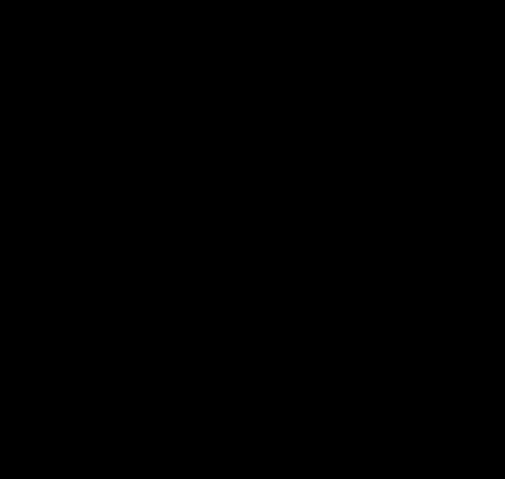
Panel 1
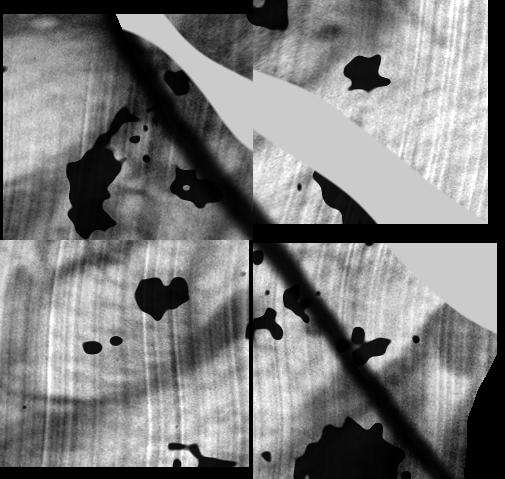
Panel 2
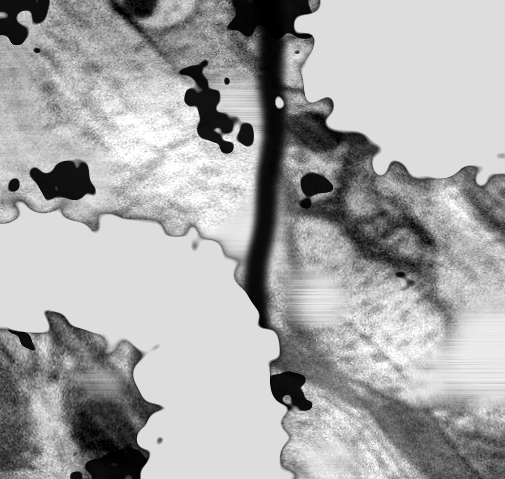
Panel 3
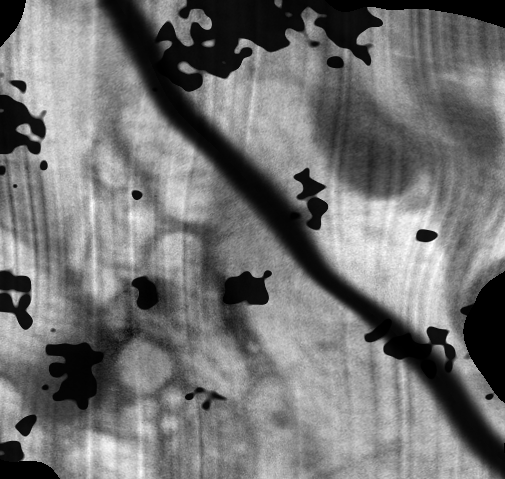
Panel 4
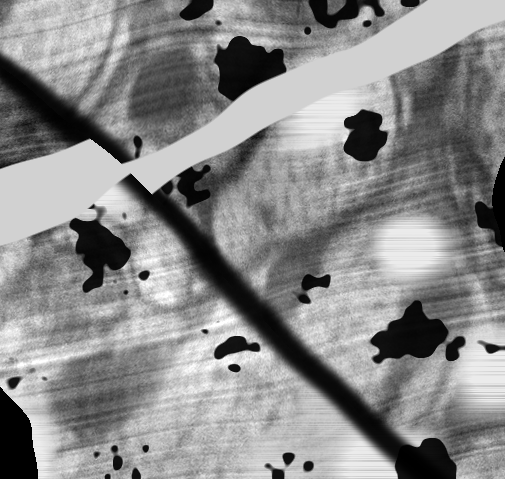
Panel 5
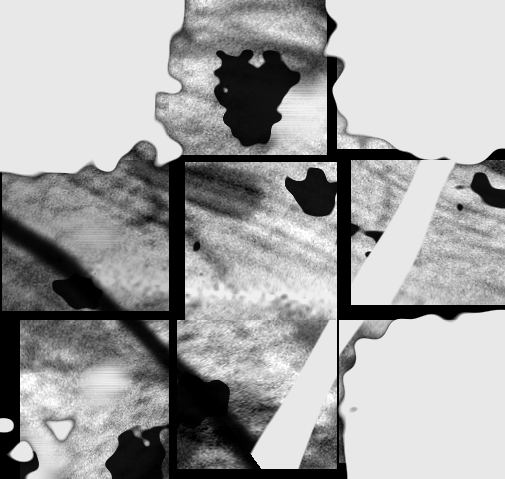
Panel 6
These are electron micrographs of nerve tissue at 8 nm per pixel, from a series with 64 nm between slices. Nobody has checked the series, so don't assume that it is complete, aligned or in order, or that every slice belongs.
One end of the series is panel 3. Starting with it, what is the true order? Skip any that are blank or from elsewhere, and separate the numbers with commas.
3, 4, 2, 6, 5

